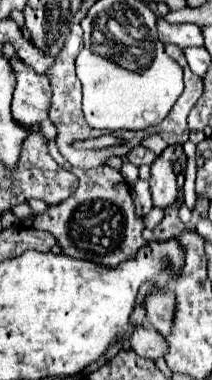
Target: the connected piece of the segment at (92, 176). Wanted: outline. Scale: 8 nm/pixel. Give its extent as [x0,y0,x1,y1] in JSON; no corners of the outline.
[34,140,146,266]

